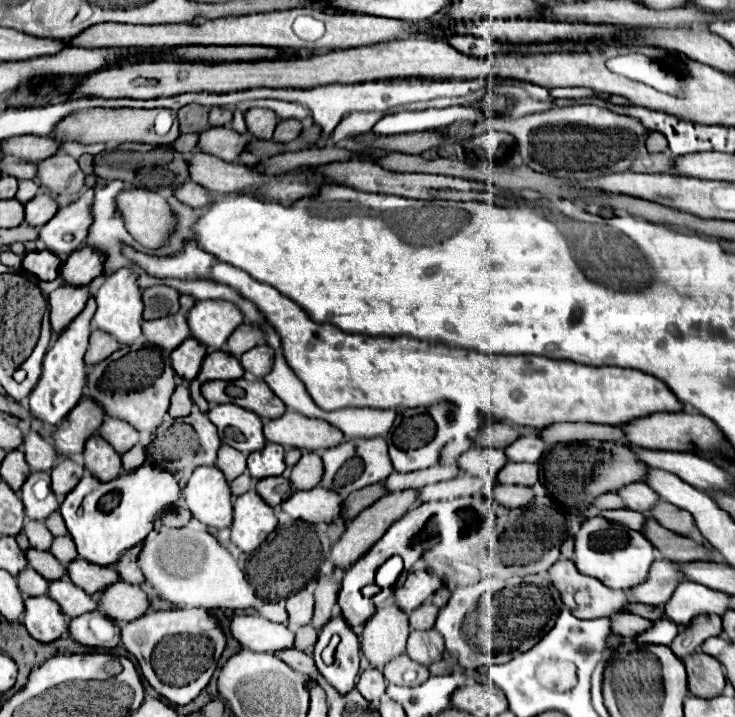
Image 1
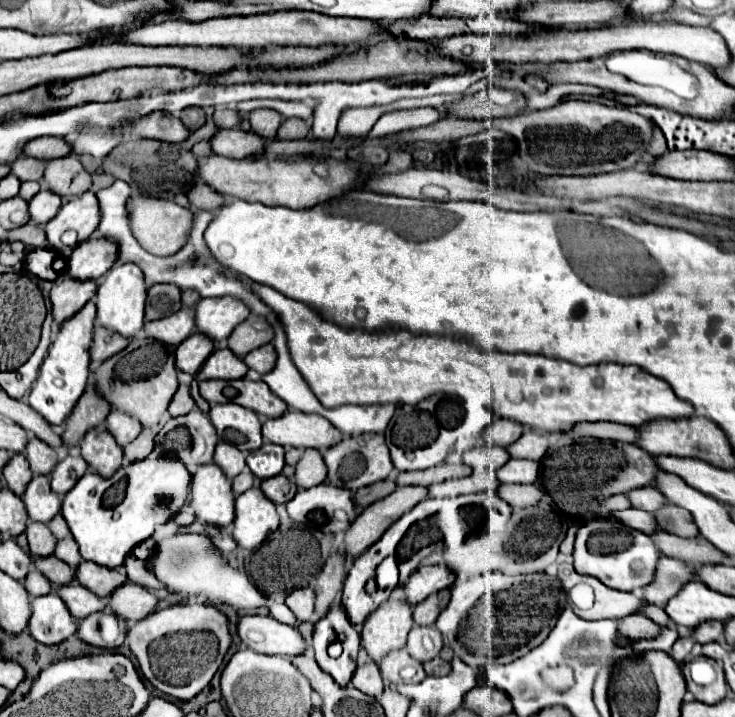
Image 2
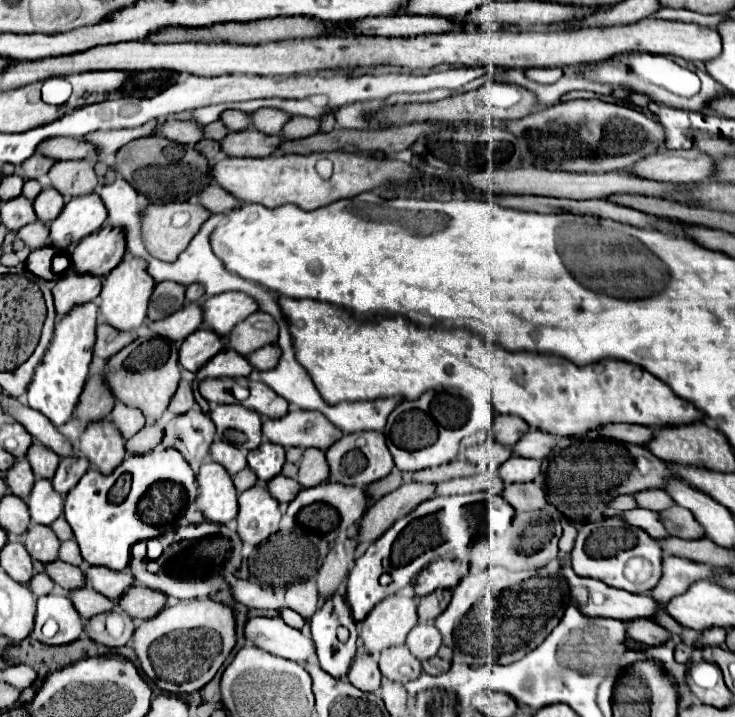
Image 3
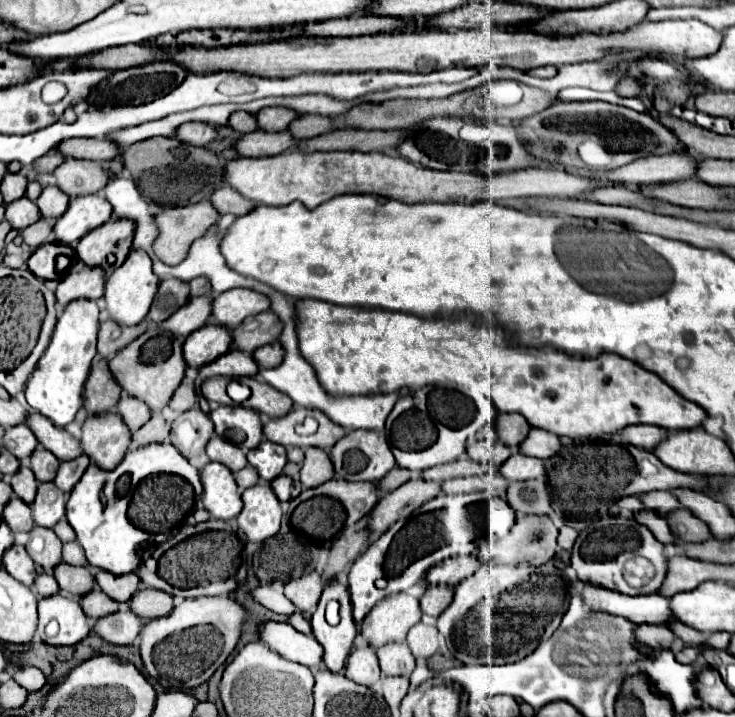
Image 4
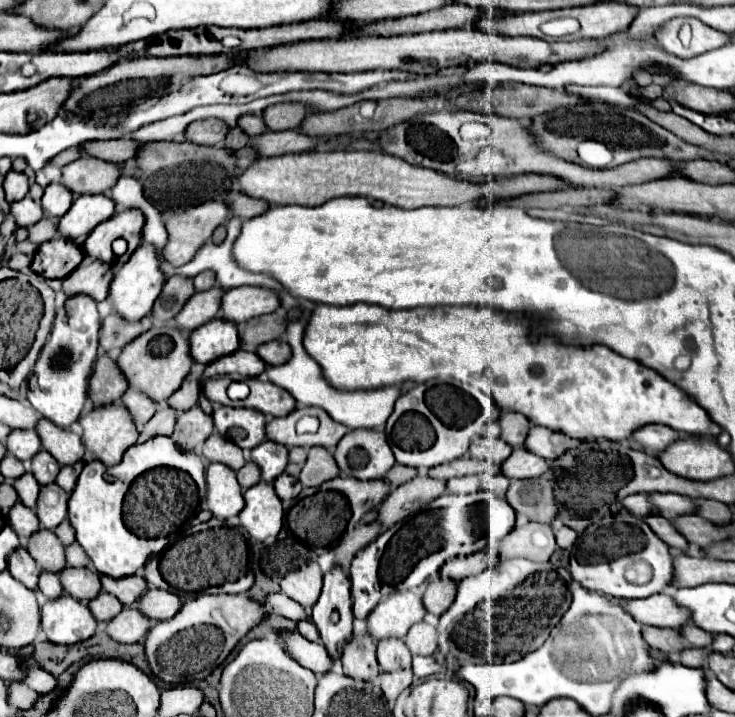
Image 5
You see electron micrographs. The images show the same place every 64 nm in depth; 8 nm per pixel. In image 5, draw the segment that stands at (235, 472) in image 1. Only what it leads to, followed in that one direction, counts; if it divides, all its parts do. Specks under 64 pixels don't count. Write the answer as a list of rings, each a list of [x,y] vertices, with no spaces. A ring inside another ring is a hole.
[[[214,432],[204,442],[204,456],[210,462],[222,462],[222,464],[226,464],[228,468],[232,468],[236,472],[246,464],[244,456],[242,456],[242,450],[234,442],[230,442],[224,436],[220,436],[218,432]]]

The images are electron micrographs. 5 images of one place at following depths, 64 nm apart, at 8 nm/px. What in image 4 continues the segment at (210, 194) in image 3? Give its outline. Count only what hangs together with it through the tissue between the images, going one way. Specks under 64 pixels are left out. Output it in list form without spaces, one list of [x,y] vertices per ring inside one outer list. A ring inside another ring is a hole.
[[[220,186],[212,192],[210,196],[210,202],[214,204],[214,208],[218,210],[218,214],[234,214],[234,216],[242,216],[246,212],[250,212],[256,204],[242,198],[238,192],[234,192],[232,188],[228,186]]]

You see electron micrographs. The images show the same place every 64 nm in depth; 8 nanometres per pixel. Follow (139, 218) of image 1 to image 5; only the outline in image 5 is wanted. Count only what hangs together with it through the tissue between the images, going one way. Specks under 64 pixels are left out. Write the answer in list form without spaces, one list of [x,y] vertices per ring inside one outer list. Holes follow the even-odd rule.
[[[208,200],[206,204],[186,208],[182,214],[166,218],[164,226],[168,230],[168,240],[160,250],[164,260],[172,266],[182,266],[192,260],[196,250],[228,216],[230,210],[222,200]]]

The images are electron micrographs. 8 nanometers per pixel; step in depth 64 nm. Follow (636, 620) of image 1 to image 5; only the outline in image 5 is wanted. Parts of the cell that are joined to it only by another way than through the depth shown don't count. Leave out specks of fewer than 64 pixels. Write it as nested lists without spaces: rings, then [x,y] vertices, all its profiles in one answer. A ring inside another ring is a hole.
[[[644,626],[642,636],[646,640],[646,644],[654,650],[666,652],[666,654],[674,654],[680,652],[684,648],[688,648],[686,640],[676,632],[676,630],[666,630],[666,628],[654,628],[654,626]]]

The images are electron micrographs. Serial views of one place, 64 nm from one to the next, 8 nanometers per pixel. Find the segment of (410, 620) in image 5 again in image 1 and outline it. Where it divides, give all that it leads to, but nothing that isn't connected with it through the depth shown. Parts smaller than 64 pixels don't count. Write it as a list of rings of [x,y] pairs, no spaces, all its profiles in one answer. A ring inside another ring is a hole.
[[[386,602],[378,612],[364,624],[360,638],[360,650],[368,662],[382,670],[394,656],[406,650],[408,638],[408,616],[392,602]]]

